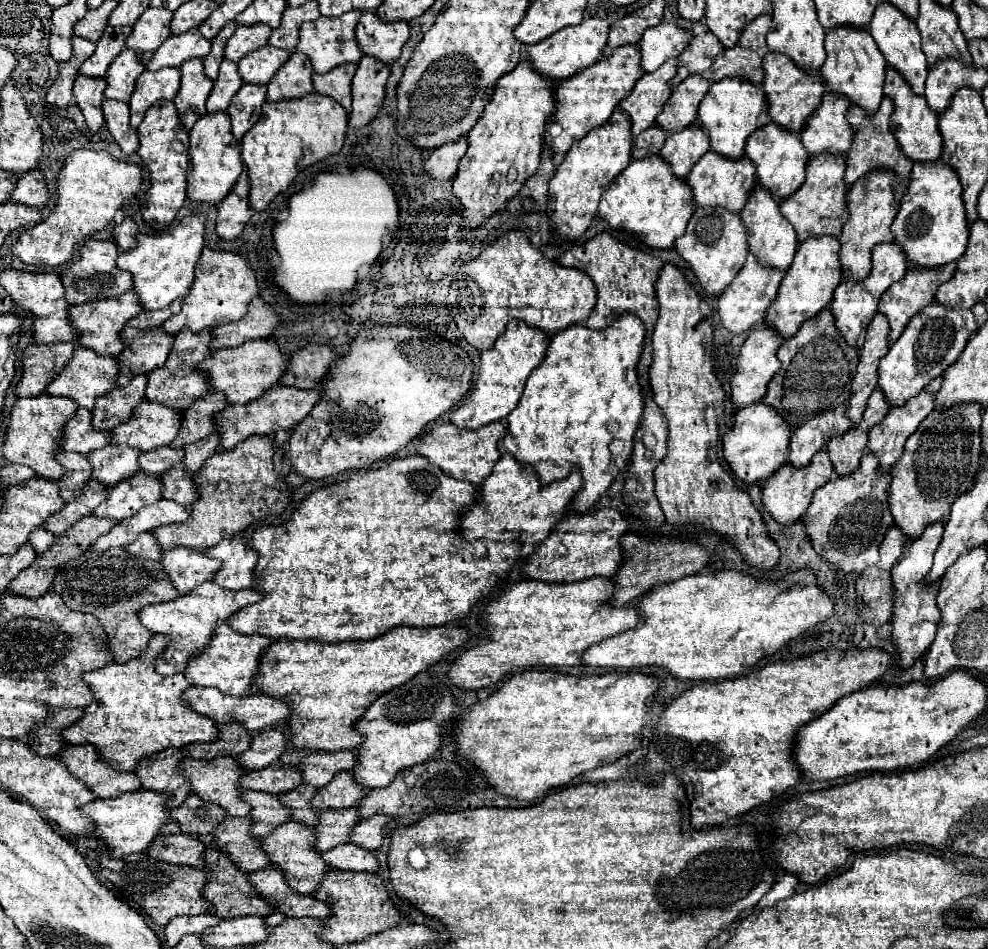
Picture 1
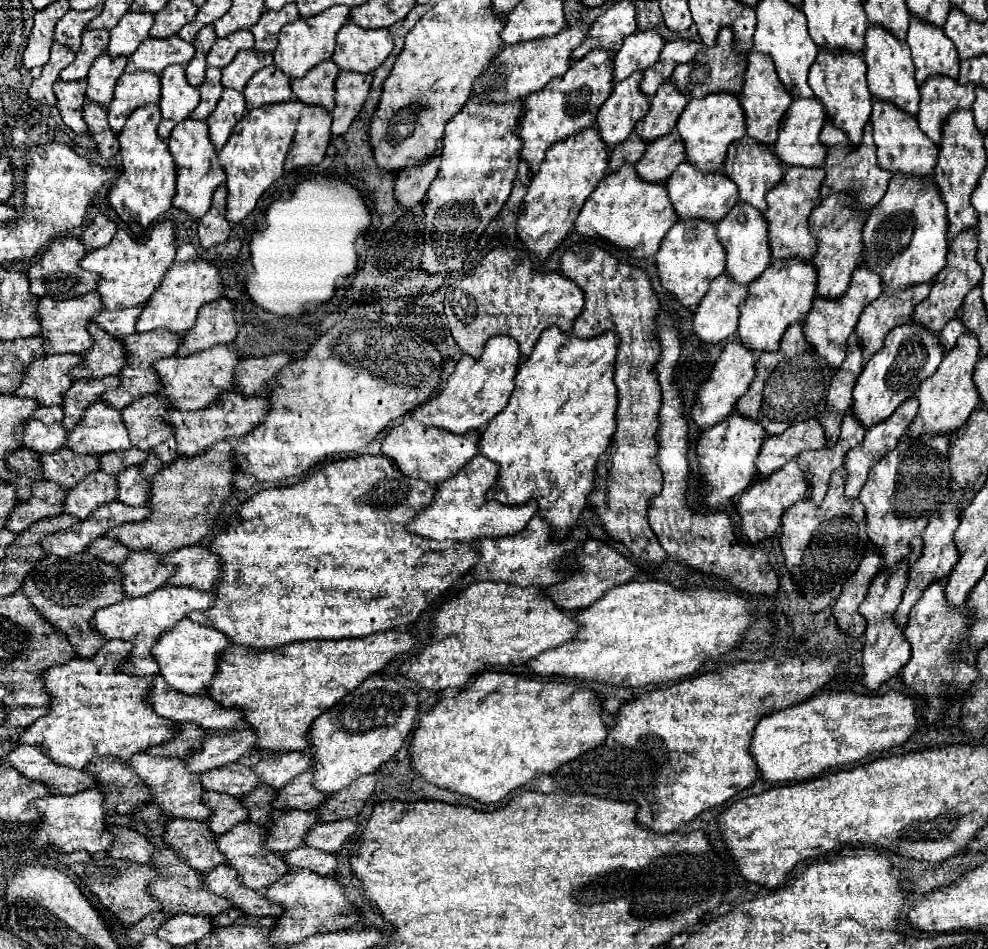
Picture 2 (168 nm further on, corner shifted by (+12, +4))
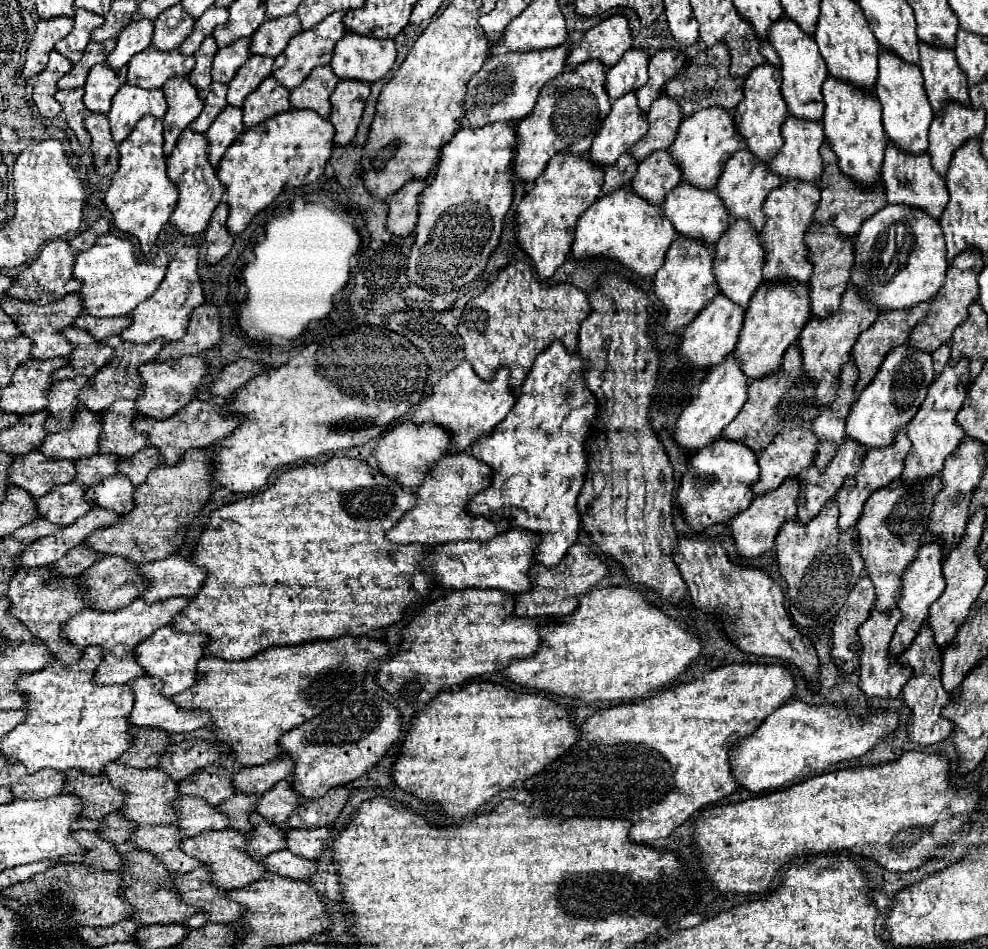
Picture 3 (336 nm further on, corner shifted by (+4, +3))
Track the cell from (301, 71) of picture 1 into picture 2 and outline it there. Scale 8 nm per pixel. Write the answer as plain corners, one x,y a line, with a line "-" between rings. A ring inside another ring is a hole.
270,65
252,75
242,95
246,101
246,109
284,103
284,101
290,101
292,97
290,79
282,75
274,65

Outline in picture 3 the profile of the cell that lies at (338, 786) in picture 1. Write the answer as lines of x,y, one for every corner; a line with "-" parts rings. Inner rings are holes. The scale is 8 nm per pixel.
288,780
278,782
270,792
262,794
258,800
256,810
268,820
278,826
284,826
292,812
302,804
302,796
296,794
294,786

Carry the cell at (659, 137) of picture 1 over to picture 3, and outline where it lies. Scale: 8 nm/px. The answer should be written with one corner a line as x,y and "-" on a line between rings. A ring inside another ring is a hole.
624,152
616,164
612,166
606,166
606,176
604,176
604,186
602,186
602,192
608,194
620,186
626,186
632,182
634,174
638,170
638,160
632,158
632,154

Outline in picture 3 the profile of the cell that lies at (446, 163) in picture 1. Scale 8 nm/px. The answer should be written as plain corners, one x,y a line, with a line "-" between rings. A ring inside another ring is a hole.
430,178
426,180
408,180
402,190
388,196
388,230
396,236
408,236
416,228
418,218
418,198
420,190
430,186

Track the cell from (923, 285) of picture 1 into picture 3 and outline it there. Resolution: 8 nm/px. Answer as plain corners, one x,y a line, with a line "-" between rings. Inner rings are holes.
920,302
920,306
912,306
912,310
888,310
888,314
880,314
878,320
858,336
854,350
852,350
852,358
854,358
854,364
858,368
858,384
856,384
858,392
874,378
874,374
878,372
878,366
882,364
884,356
892,348
896,348
896,346
900,346
908,340
912,328
928,314
928,308
930,308
928,302

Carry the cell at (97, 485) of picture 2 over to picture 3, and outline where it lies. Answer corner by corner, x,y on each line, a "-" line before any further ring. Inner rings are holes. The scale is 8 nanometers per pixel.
76,482
56,486
44,498
38,498
36,504
46,520
60,526
70,526
78,516
94,508
94,502
86,496
86,488
76,486

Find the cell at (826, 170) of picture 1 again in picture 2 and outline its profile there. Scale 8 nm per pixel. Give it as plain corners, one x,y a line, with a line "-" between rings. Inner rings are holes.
788,167
788,173
784,173
782,181
766,193
768,209
762,213
768,221
770,231
770,255
772,259
800,259
804,263
810,263
816,253
816,239
812,237
812,231
808,229
808,215
818,205
820,199
820,185
824,179
824,169
802,169
802,167

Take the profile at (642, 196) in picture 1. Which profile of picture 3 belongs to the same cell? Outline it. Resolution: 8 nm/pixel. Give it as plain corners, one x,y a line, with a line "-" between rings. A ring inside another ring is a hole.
622,186
612,194
602,194
576,222
572,254
576,258
606,256
620,260
628,270
640,276
654,276
664,262
670,242
676,238
672,222
666,222
660,206
652,206
640,198
630,186

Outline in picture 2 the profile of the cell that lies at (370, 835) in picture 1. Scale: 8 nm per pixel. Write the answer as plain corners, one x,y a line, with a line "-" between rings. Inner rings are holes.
342,819
334,823
316,823
308,829
304,841
308,847
336,853
344,847
348,839
356,835
356,827
358,823
354,819

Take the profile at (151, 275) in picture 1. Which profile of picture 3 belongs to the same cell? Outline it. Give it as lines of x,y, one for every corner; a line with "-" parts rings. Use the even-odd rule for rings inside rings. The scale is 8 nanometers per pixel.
104,234
98,238
96,246
90,250
76,254
74,278
82,282
80,296
84,300
86,314
96,318
104,316
128,316
140,302
148,300
154,290
160,286
170,256
162,248
152,262
142,262
136,258
136,246
128,238
118,238
112,234

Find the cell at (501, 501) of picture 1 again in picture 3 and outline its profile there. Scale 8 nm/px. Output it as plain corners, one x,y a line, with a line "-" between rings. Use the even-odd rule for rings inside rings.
468,452
442,458
428,472
424,486
416,490
418,504
412,510
408,510
408,514
404,514
402,520
392,530
388,530
388,538
398,544
416,542
424,546
434,546
434,544
444,544
450,540
488,540
496,534
502,534
504,530
510,528
508,520
492,522
488,518
472,516
468,512
468,502
480,490
490,486
492,482
490,478
492,478
492,468
488,468
488,464
480,462

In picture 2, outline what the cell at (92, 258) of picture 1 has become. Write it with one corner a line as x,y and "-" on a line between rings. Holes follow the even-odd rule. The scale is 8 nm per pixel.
58,237
56,241
52,241
50,247
40,257
40,261
26,271
32,295
52,297
58,301
58,299
78,297
82,293
96,289
96,277
92,277
92,273
84,273
84,269
80,269
80,265
78,265
80,257
84,253
86,253
86,249
76,237

